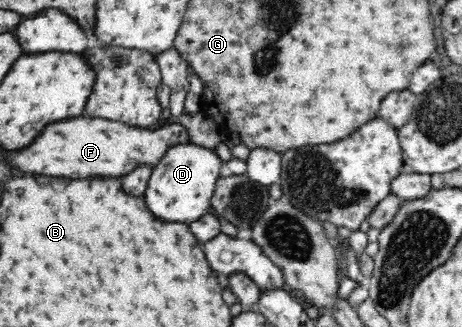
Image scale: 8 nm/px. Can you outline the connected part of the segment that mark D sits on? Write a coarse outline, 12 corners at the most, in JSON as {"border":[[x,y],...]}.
{"border":[[172,148],[151,170],[146,208],[192,224],[224,173],[216,153]]}

